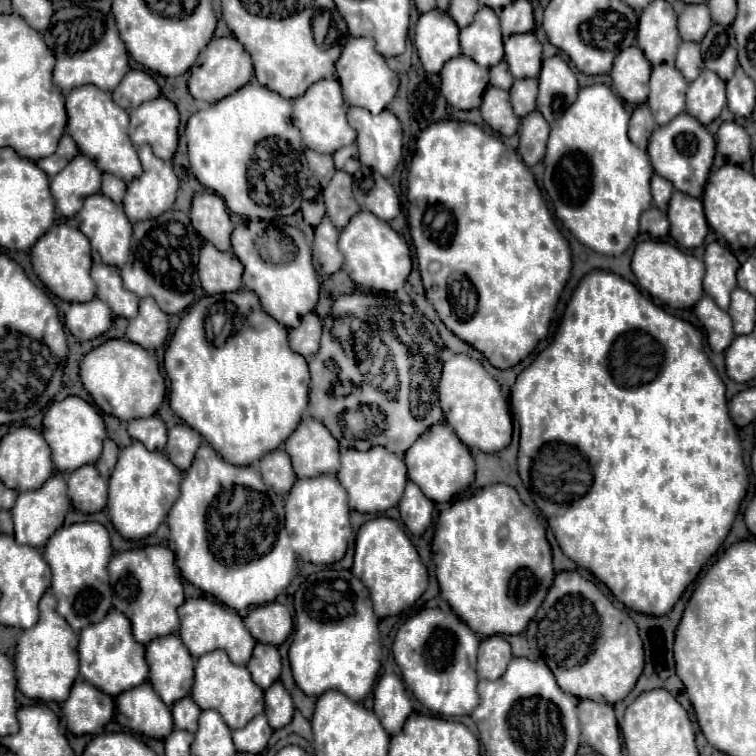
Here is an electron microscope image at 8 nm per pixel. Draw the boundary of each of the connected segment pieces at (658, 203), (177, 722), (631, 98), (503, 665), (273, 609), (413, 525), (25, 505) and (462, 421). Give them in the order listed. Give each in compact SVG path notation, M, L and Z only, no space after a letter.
M658 174L652 176L652 198L654 198L654 206L660 208L662 212L666 212L666 204L670 202L672 190L674 190L674 186L666 178L662 178Z
M190 696L178 700L172 706L172 716L174 716L174 726L188 730L188 732L196 732L198 728L198 716L200 716L200 708L198 704L194 704L194 700Z
M636 46L624 48L614 58L612 86L630 104L644 104L650 80L650 62Z
M502 636L484 638L478 650L478 666L476 666L478 678L484 680L500 678L506 672L510 660L512 660L512 648L508 640L504 640Z
M270 602L250 610L244 624L256 642L280 646L292 632L292 614L284 604Z
M414 482L406 484L404 496L402 496L398 508L400 508L400 516L402 516L404 526L416 536L420 536L428 528L428 524L432 522L434 502L428 500Z
M62 474L50 476L38 490L18 492L16 504L10 510L12 520L14 520L14 538L18 540L18 544L44 548L46 542L50 540L50 536L54 536L54 532L62 526L64 516L66 516L66 506L68 506L66 480Z
M456 354L448 362L444 362L438 398L444 410L446 424L454 428L456 436L468 448L478 448L482 452L498 452L510 444L512 416L508 404L502 398L498 382L486 372L486 368L478 360L466 354Z

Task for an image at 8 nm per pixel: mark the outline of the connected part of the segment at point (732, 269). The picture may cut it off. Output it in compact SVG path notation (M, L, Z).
M712 242L706 246L704 264L704 292L712 296L722 310L726 310L730 304L730 294L736 288L736 270L740 268L740 262L726 246Z

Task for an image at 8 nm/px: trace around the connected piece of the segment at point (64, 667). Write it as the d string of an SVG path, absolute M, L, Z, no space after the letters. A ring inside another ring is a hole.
M48 590L42 600L40 600L40 620L30 628L24 630L20 636L20 642L16 646L16 680L18 680L18 688L26 698L34 698L34 700L44 700L44 702L64 702L66 696L70 694L70 688L78 676L78 634L66 624L66 620L56 612L56 596L52 596L52 592Z

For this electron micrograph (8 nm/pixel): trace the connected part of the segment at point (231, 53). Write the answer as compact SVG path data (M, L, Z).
M234 36L212 38L210 44L200 52L194 66L190 68L188 88L196 100L218 102L218 100L230 96L232 92L236 92L238 88L242 88L244 84L248 84L252 74L254 74L254 70L252 70L250 54L242 48L242 44Z

